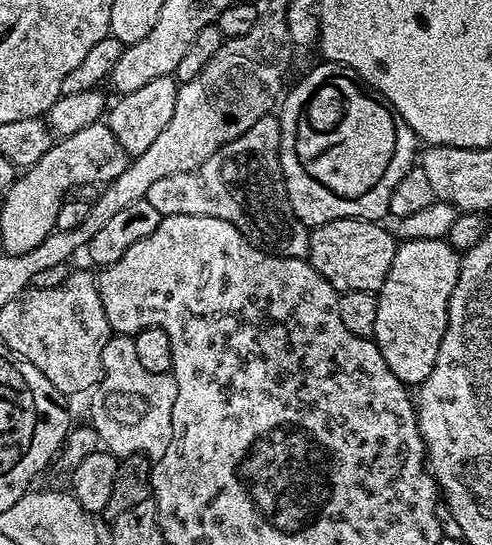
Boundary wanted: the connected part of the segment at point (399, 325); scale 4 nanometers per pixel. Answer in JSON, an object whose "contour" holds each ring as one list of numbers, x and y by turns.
{"contour":[[441,237,402,241,392,259,392,267,384,279,382,288,376,294,378,306,372,340,377,345,380,355,384,355,388,371,392,371,392,375,396,375,396,379,400,379,407,387,421,387,428,375,432,375,432,367,436,367,436,355,440,355,440,343,444,339,448,323,448,307,461,266,462,257,459,250,452,248,450,242]]}

